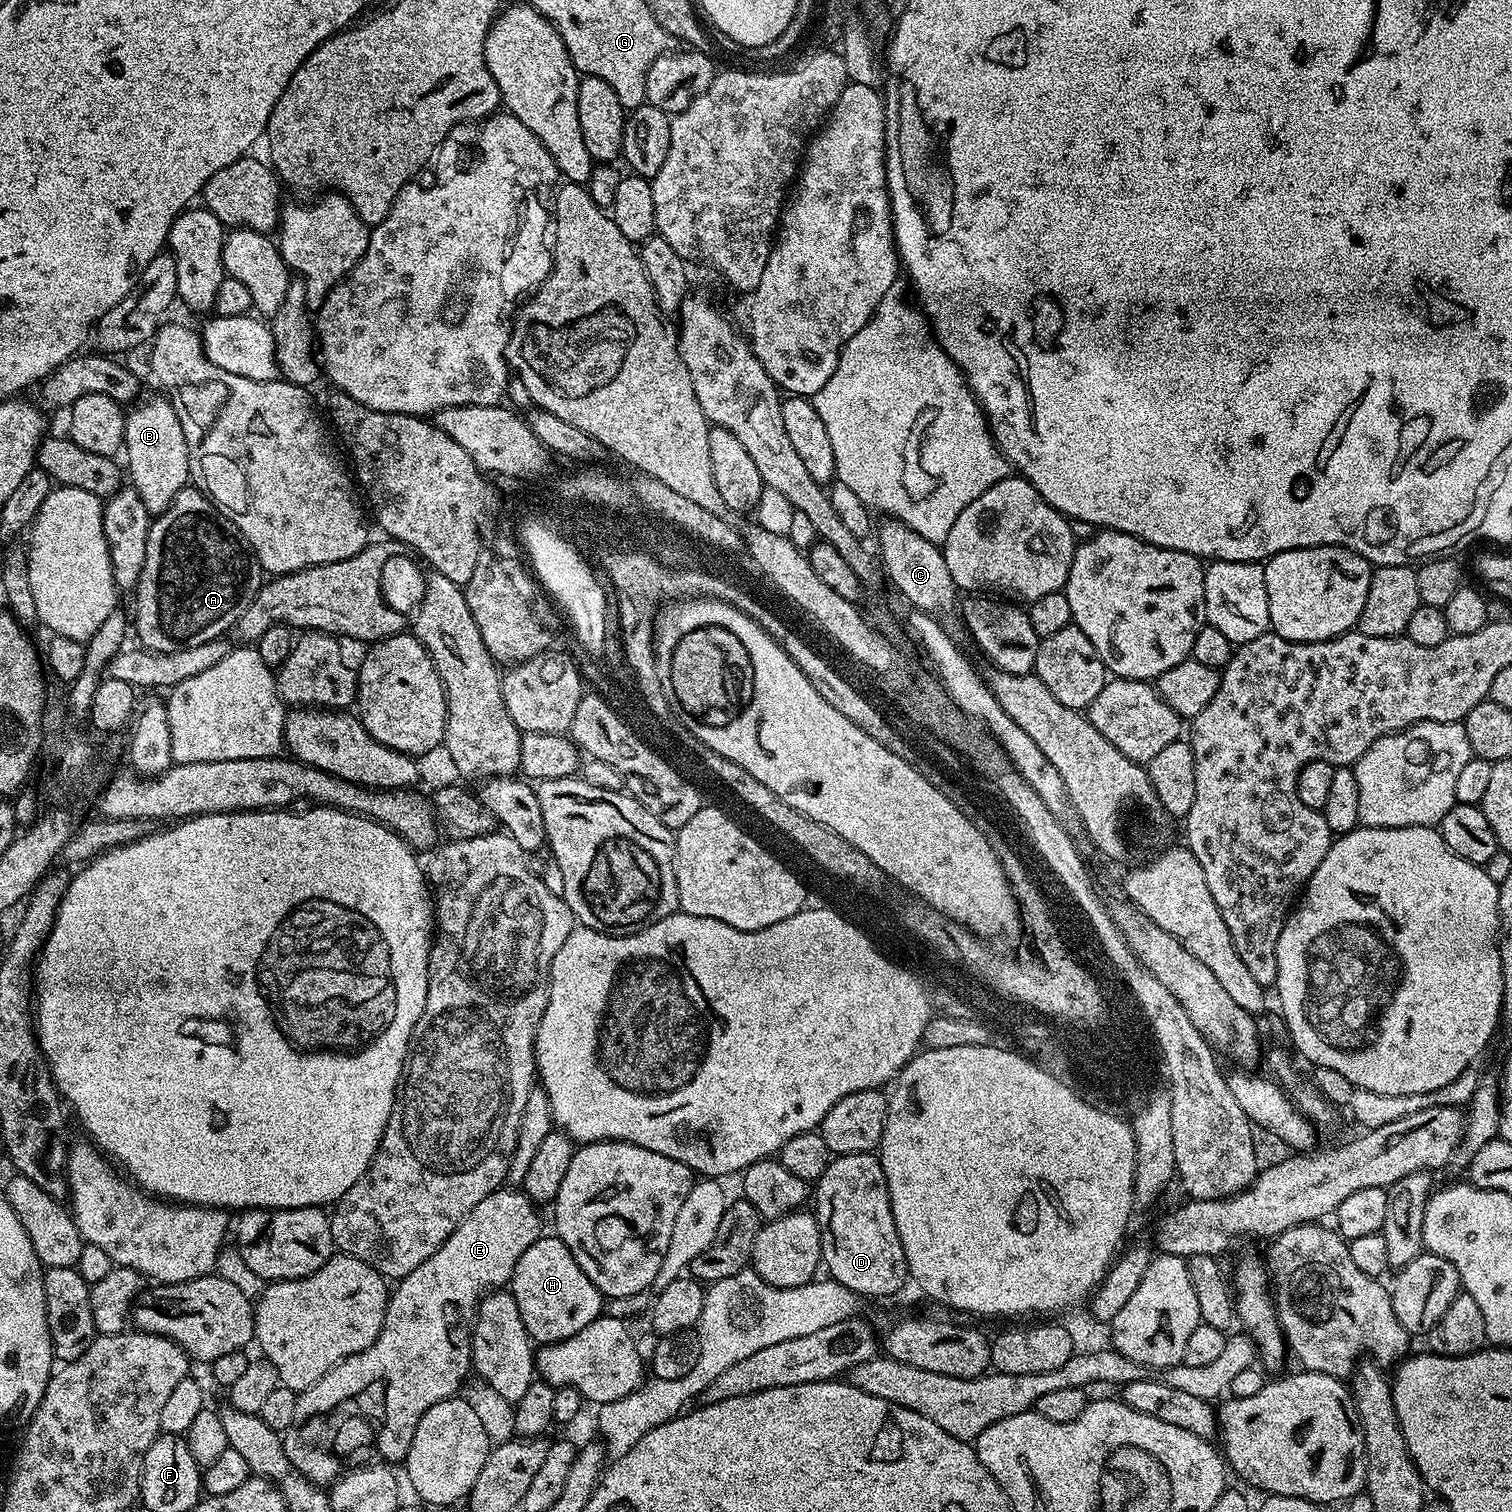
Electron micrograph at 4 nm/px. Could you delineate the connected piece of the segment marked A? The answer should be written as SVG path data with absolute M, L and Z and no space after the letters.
M189 486L178 490L174 502L165 512L159 513L148 525L148 537L146 538L146 562L142 562L142 574L138 578L134 589L136 596L136 620L134 616L134 636L140 639L139 647L150 652L177 652L186 650L190 646L202 646L202 642L221 639L238 623L243 612L250 608L255 602L256 595L262 585L262 569L256 562L255 556L252 555L252 549L240 535L240 531L231 524L224 516L213 506L212 501L195 486Z

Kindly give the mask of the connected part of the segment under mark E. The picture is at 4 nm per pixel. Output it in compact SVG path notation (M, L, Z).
M501 1186L486 1198L482 1198L482 1202L478 1202L478 1206L474 1206L474 1210L470 1210L470 1214L466 1214L466 1218L462 1218L460 1225L441 1242L438 1250L434 1250L434 1254L430 1254L430 1258L426 1258L426 1262L422 1262L422 1266L418 1266L418 1270L410 1270L410 1274L403 1276L395 1287L391 1289L388 1298L388 1309L382 1322L382 1330L375 1342L366 1350L362 1350L358 1354L346 1358L338 1366L334 1366L325 1376L318 1378L318 1382L314 1382L314 1386L310 1386L305 1392L297 1395L296 1404L299 1406L300 1412L315 1412L318 1415L319 1412L324 1412L324 1408L392 1408L392 1420L388 1420L388 1429L386 1429L388 1452L383 1459L388 1462L394 1462L395 1460L400 1460L400 1462L407 1461L408 1447L412 1441L412 1434L409 1431L410 1421L413 1419L414 1414L430 1410L430 1406L455 1397L459 1393L456 1391L459 1390L460 1383L464 1380L464 1375L470 1372L472 1368L472 1325L476 1322L478 1302L483 1300L489 1292L503 1289L511 1281L514 1266L518 1266L518 1258L522 1258L522 1253L535 1240L540 1239L542 1229L540 1229L540 1216L536 1212L539 1211L537 1205L533 1204L532 1199L524 1191L517 1190L512 1186Z

